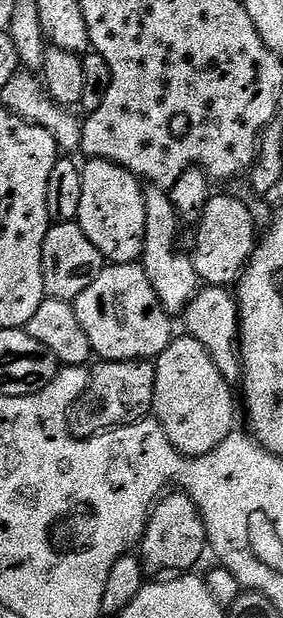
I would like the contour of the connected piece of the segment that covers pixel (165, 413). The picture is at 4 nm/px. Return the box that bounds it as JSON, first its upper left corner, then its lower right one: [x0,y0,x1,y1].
[153,335,234,457]

